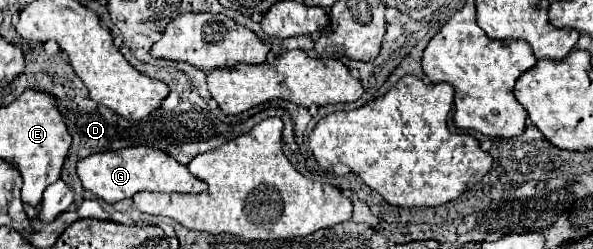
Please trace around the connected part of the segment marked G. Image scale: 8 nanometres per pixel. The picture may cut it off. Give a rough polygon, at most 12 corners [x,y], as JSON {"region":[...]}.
{"region":[[155,147],[93,153],[83,187],[107,203],[207,183]]}

